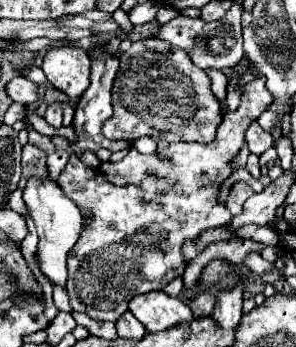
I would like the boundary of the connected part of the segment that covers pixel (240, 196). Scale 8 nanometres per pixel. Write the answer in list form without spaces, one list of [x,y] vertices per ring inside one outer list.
[[[234,183],[232,189],[230,189],[230,195],[228,195],[228,199],[226,199],[226,207],[230,209],[230,213],[232,213],[232,215],[240,215],[244,201],[246,201],[252,193],[254,193],[252,187],[248,187],[246,183]]]

